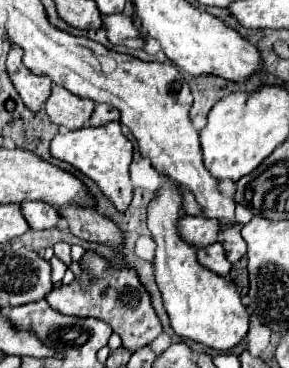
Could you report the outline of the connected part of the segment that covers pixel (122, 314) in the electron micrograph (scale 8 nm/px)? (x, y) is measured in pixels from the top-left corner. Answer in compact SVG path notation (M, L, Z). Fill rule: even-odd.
M88 251L84 255L84 267L88 267L96 279L90 281L86 273L82 273L80 281L72 281L70 285L62 285L46 295L48 305L62 313L62 315L72 315L72 317L94 317L112 327L122 337L122 345L130 351L136 351L140 347L150 345L160 333L160 319L156 317L152 305L150 305L150 295L142 287L142 283L136 277L136 271L130 267L122 267L120 271L110 269L108 261L104 261L100 255Z

